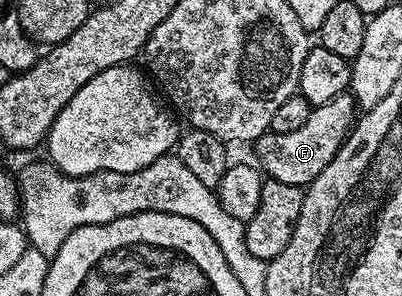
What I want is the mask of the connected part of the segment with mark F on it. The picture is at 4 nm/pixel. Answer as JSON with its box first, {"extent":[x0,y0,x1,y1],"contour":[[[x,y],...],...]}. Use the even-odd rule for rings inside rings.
{"extent":[255,94,355,188],"contour":[[[352,94],[336,95],[331,97],[331,101],[314,107],[306,123],[299,129],[294,129],[292,133],[260,135],[255,141],[258,159],[256,162],[260,170],[270,179],[287,181],[287,185],[304,188],[312,183],[315,177],[319,177],[319,173],[323,173],[323,169],[327,169],[327,165],[331,165],[331,161],[344,145],[346,137],[353,130],[353,111],[355,112],[355,104]]]}

